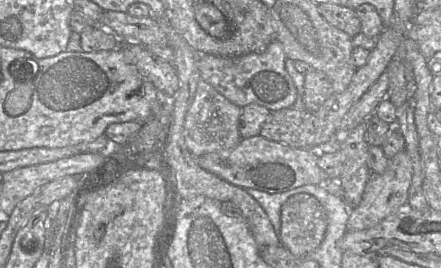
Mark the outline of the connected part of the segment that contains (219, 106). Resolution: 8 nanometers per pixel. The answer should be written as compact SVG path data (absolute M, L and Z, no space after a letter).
M201 79L184 121L183 136L190 153L196 158L207 153L232 150L241 141L238 132L241 109Z

